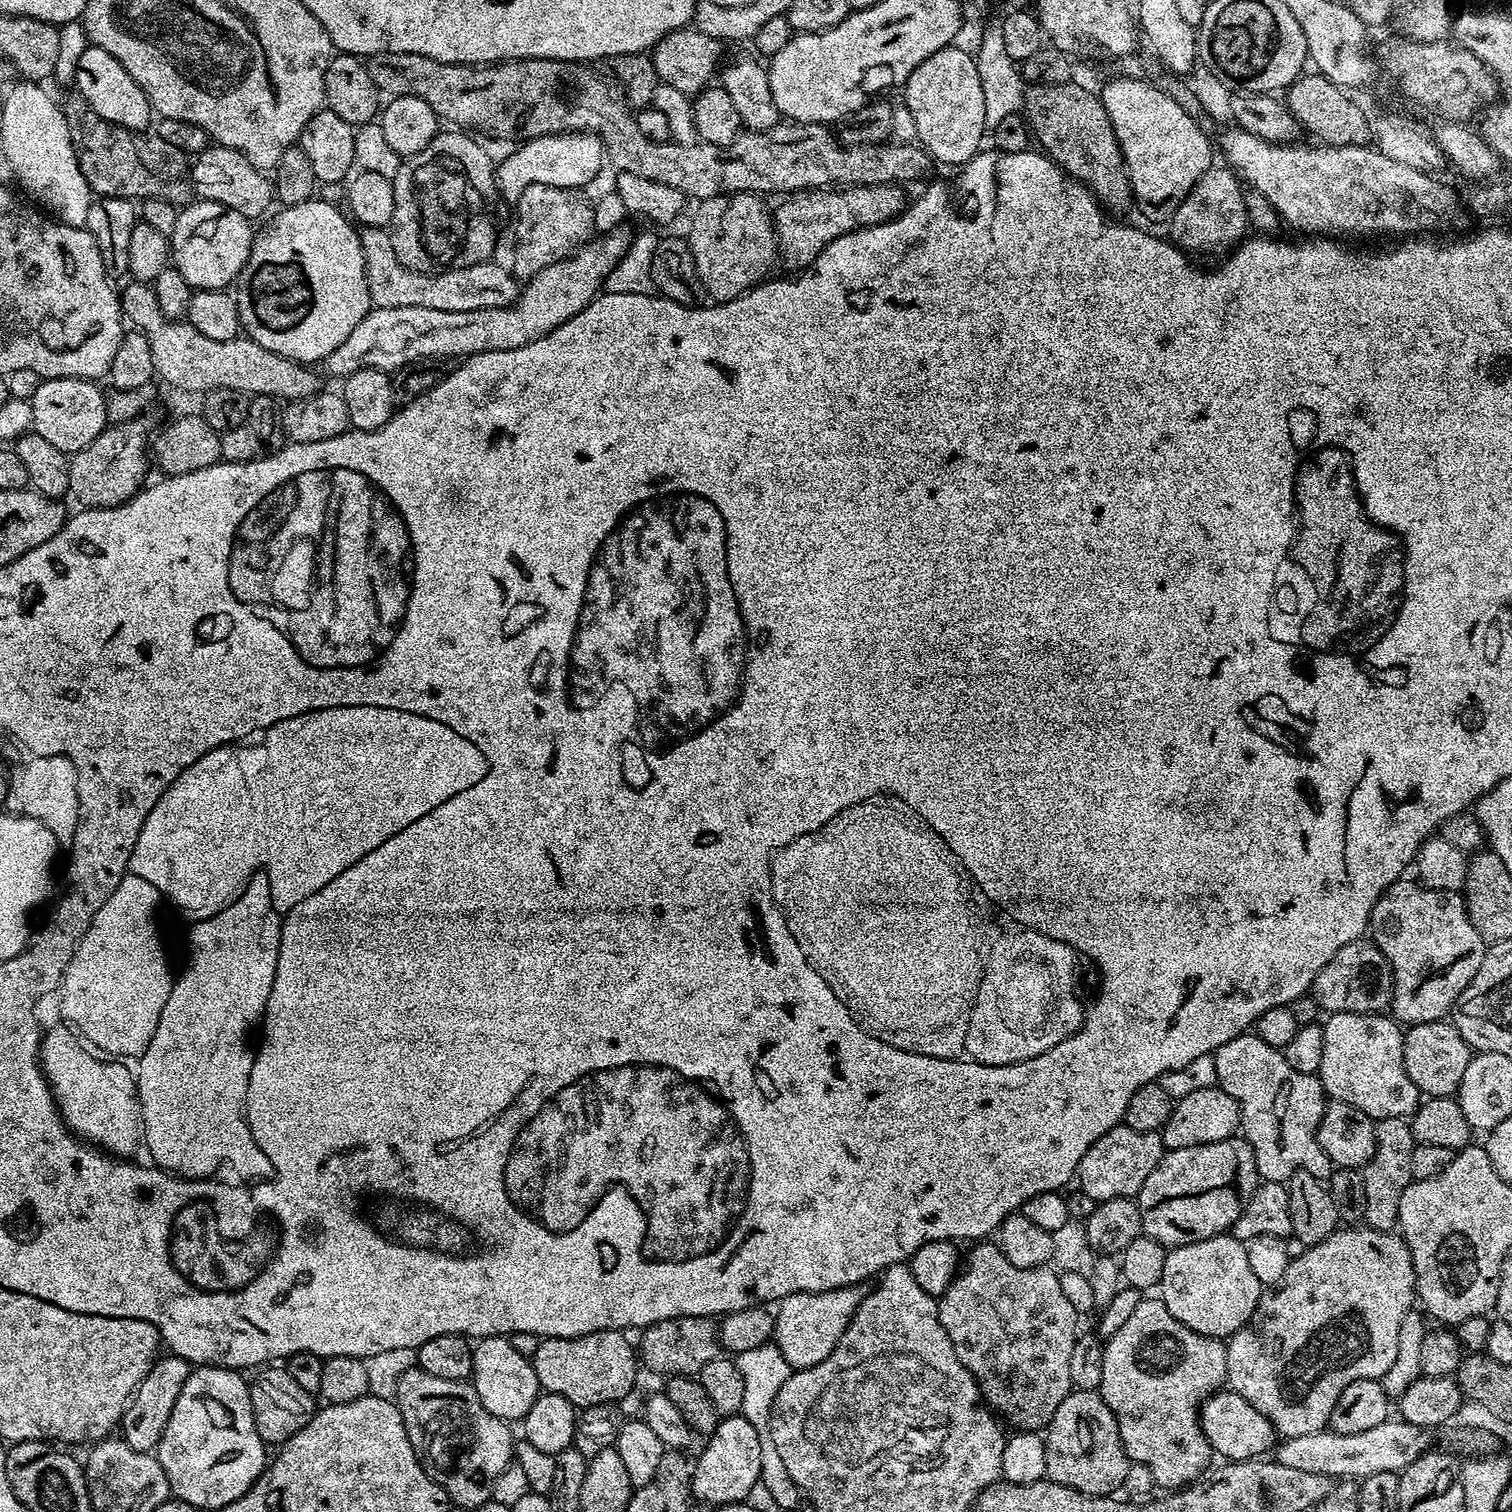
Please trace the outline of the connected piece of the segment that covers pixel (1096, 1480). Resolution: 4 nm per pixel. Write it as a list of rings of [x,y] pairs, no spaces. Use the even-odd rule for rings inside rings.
[[[1071,1391],[1068,1397],[1054,1410],[1052,1421],[1046,1426],[1046,1476],[1055,1484],[1061,1484],[1067,1488],[1078,1490],[1084,1496],[1110,1496],[1124,1484],[1128,1476],[1130,1461],[1126,1450],[1122,1446],[1122,1438],[1118,1430],[1118,1422],[1106,1406],[1106,1402],[1100,1397],[1099,1391],[1078,1392]]]

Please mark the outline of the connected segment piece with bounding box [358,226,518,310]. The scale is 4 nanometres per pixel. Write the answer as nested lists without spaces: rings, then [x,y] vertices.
[[[364,226],[359,229],[358,235],[364,251],[368,298],[377,308],[426,306],[430,310],[486,310],[505,308],[518,295],[517,277],[500,264],[485,262],[440,270],[435,274],[415,272],[396,257],[391,235],[385,229]]]

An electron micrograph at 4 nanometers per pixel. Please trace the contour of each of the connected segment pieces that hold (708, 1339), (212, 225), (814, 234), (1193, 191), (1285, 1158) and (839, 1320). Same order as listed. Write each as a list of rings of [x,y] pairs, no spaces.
[[[675,1316],[643,1329],[644,1336],[638,1340],[638,1356],[652,1372],[661,1372],[664,1378],[670,1376],[696,1376],[706,1362],[721,1355],[718,1324],[711,1316]]]
[[[197,199],[176,213],[174,234],[170,238],[170,260],[194,290],[227,289],[240,275],[246,258],[250,258],[253,226],[250,220],[216,201]]]
[[[895,183],[884,185],[859,185],[844,186],[839,190],[809,190],[803,191],[803,199],[796,200],[789,195],[781,202],[777,208],[774,208],[774,223],[776,226],[776,243],[778,245],[779,255],[790,267],[795,270],[803,270],[819,256],[821,250],[834,238],[838,238],[847,232],[853,232],[856,228],[869,228],[874,224],[881,224],[887,220],[893,220],[895,216],[900,215],[906,207],[904,200],[903,187]]]
[[[1223,167],[1207,168],[1202,178],[1198,178],[1195,186],[1188,191],[1183,202],[1172,211],[1166,224],[1169,232],[1167,235],[1177,248],[1184,244],[1194,248],[1218,248],[1220,244],[1224,246],[1226,242],[1234,241],[1234,238],[1240,241],[1245,239],[1245,231],[1250,228],[1246,188],[1241,177],[1231,167]]]
[[[1241,1034],[1230,1038],[1214,1053],[1216,1082],[1218,1087],[1240,1107],[1240,1126],[1243,1139],[1254,1150],[1254,1158],[1258,1166],[1258,1174],[1264,1182],[1287,1182],[1298,1171],[1314,1174],[1314,1178],[1327,1181],[1334,1171],[1330,1158],[1326,1158],[1326,1150],[1318,1142],[1318,1126],[1324,1113],[1326,1093],[1319,1075],[1311,1076],[1294,1070],[1286,1062],[1283,1051],[1274,1046],[1266,1046],[1262,1038],[1255,1034]]]
[[[860,1286],[835,1288],[833,1292],[795,1292],[779,1301],[774,1312],[774,1343],[794,1370],[809,1368],[822,1362],[835,1348],[848,1329],[848,1323],[864,1300],[865,1289]]]

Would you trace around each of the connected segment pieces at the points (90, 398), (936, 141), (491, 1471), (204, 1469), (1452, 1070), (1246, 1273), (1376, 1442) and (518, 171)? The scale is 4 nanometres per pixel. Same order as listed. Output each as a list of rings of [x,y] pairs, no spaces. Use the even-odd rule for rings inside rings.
[[[54,378],[53,380],[41,379],[38,390],[32,395],[32,431],[42,434],[46,442],[58,446],[58,450],[75,454],[83,450],[88,443],[98,438],[108,424],[106,418],[105,393],[100,392],[101,385],[91,380],[79,380],[78,378]]]
[[[949,46],[930,54],[930,58],[916,67],[910,78],[902,85],[904,104],[912,115],[912,124],[916,127],[915,139],[919,141],[925,152],[937,165],[956,164],[963,166],[981,151],[983,140],[986,140],[985,101],[982,96],[982,86],[979,82],[976,62],[971,51],[963,52],[957,46]]]
[[[411,1366],[396,1380],[396,1396],[394,1403],[402,1414],[402,1422],[406,1426],[406,1434],[410,1438],[410,1446],[414,1446],[414,1454],[420,1459],[424,1473],[448,1496],[453,1505],[460,1508],[479,1510],[485,1503],[493,1499],[492,1483],[507,1470],[508,1464],[514,1460],[514,1435],[509,1421],[498,1418],[482,1406],[475,1388],[471,1383],[462,1380],[434,1378],[434,1374],[426,1374],[419,1366]]]
[[[214,1364],[193,1367],[154,1449],[162,1470],[166,1470],[171,1495],[177,1500],[186,1501],[197,1510],[223,1510],[230,1506],[230,1502],[242,1498],[242,1494],[246,1494],[246,1490],[254,1486],[266,1467],[266,1445],[258,1434],[258,1426],[254,1426],[250,1384],[240,1376],[243,1375],[235,1368],[217,1368]]]
[[[1435,1020],[1425,1024],[1411,1025],[1404,1032],[1404,1065],[1410,1082],[1425,1097],[1449,1096],[1459,1090],[1466,1066],[1472,1060],[1473,1049],[1458,1034],[1456,1025],[1444,1020]]]
[[[1225,1234],[1171,1249],[1158,1285],[1166,1310],[1190,1330],[1217,1338],[1227,1338],[1248,1323],[1260,1301],[1262,1285],[1250,1267],[1245,1245]]]
[[[1389,1418],[1382,1422],[1382,1426],[1364,1430],[1362,1434],[1338,1434],[1325,1430],[1287,1437],[1284,1445],[1281,1443],[1275,1449],[1274,1459],[1277,1464],[1290,1466],[1293,1470],[1307,1470],[1309,1474],[1322,1474],[1329,1478],[1363,1478],[1383,1472],[1399,1474],[1429,1451],[1428,1436],[1427,1428],[1419,1428],[1399,1418]]]
[[[553,132],[551,136],[536,136],[533,140],[524,140],[521,148],[516,148],[504,161],[499,161],[496,168],[496,187],[499,195],[505,196],[509,202],[520,199],[522,190],[531,184],[545,184],[559,188],[583,189],[603,168],[606,168],[604,143],[593,132]]]

